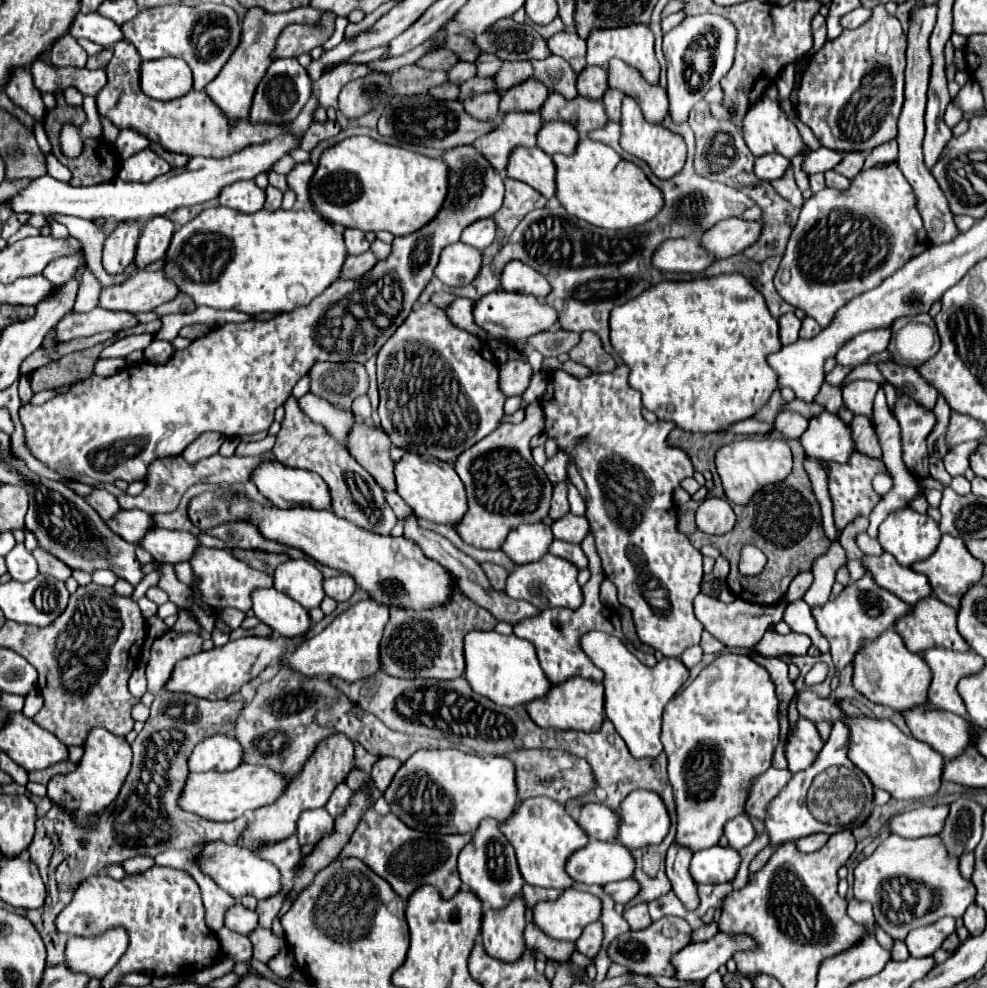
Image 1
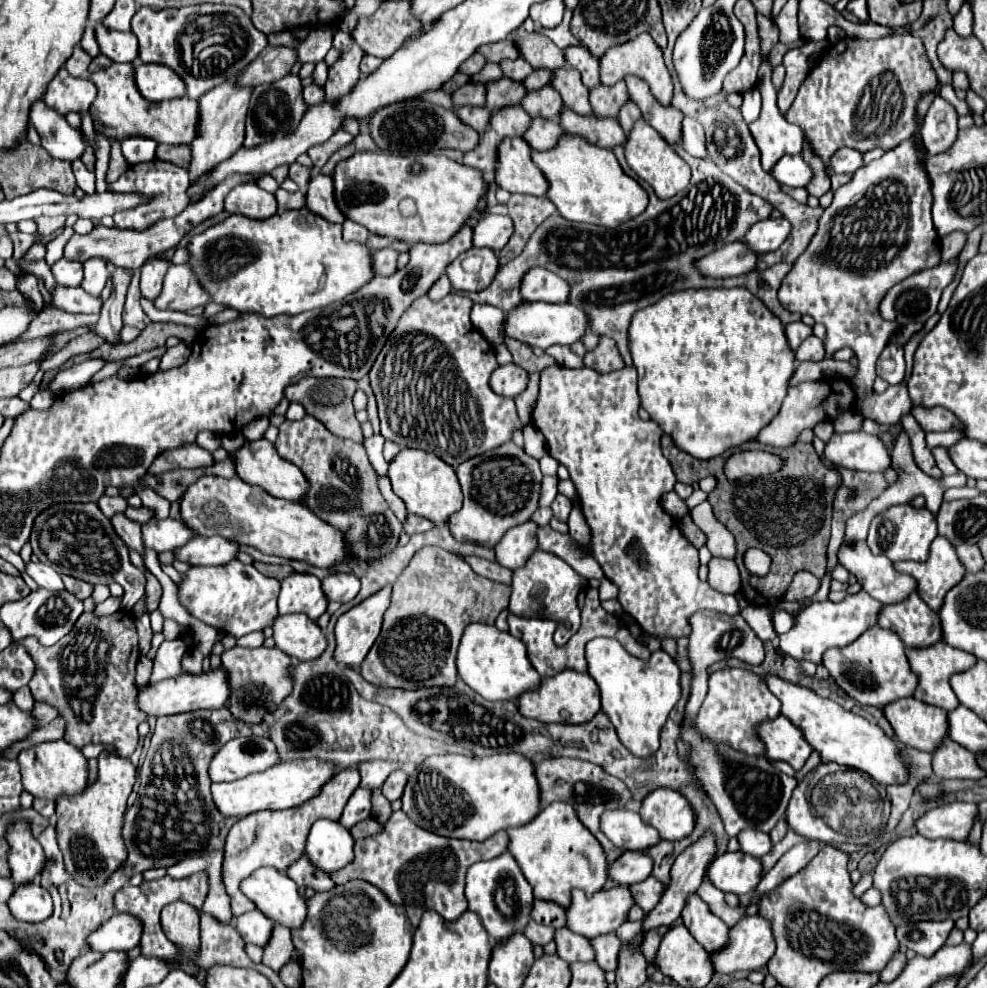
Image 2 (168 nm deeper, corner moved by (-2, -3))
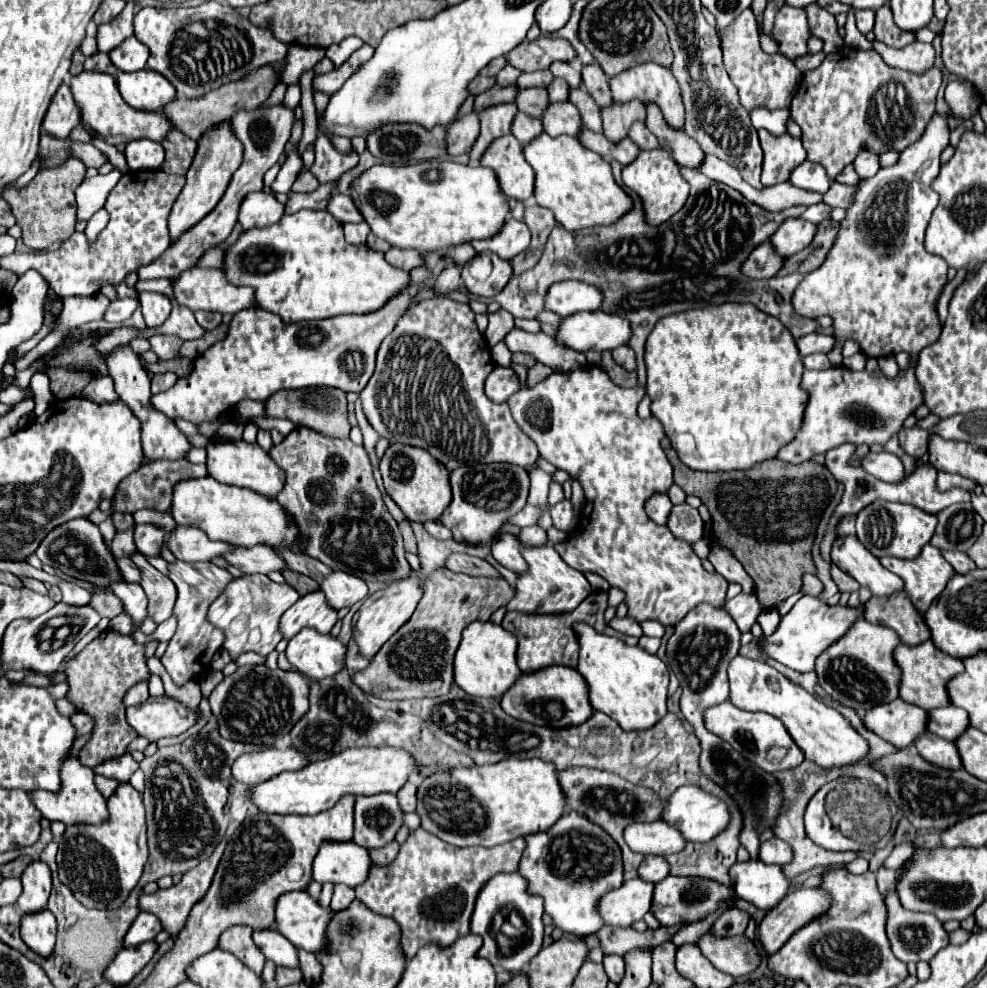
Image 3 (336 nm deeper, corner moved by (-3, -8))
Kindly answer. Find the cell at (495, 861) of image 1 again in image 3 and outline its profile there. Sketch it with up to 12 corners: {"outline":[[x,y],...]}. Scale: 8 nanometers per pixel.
{"outline":[[523,875],[481,887],[479,957],[521,971],[543,943],[543,899]]}

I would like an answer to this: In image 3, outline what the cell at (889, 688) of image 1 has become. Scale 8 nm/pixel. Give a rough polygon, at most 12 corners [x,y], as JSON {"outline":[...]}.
{"outline":[[859,619],[815,667],[855,711],[899,697],[895,631]]}

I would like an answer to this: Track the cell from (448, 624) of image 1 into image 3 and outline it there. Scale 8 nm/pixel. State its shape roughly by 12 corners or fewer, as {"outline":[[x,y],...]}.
{"outline":[[439,567],[403,627],[353,675],[381,699],[447,695],[471,621],[515,591]]}

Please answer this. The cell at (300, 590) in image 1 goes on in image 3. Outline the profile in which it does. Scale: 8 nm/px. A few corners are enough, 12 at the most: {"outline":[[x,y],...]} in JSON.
{"outline":[[323,591],[299,597],[281,617],[285,639],[303,627],[329,633],[337,611]]}

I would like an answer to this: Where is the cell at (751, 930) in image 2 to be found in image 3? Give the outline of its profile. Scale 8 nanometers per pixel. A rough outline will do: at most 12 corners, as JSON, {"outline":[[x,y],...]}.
{"outline":[[799,889],[767,911],[759,943],[767,955],[829,907],[821,889]]}

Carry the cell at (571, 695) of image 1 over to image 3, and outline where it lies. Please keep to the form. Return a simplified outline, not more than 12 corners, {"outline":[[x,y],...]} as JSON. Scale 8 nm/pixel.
{"outline":[[553,665],[521,675],[507,715],[555,729],[593,715],[585,679]]}

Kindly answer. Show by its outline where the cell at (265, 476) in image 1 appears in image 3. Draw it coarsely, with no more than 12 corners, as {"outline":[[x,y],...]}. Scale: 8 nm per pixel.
{"outline":[[211,441],[209,475],[271,499],[283,469],[257,443]]}

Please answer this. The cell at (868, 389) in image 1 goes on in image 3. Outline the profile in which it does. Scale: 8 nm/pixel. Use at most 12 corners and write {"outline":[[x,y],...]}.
{"outline":[[935,115],[863,179],[793,291],[867,359],[937,341],[949,267],[923,241],[949,143]]}

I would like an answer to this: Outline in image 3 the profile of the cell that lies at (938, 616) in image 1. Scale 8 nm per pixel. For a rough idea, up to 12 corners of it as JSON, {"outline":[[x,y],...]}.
{"outline":[[905,591],[871,597],[869,623],[891,627],[901,643],[919,645],[931,631]]}

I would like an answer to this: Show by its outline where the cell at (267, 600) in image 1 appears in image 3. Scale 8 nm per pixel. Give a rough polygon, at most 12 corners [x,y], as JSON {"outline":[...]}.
{"outline":[[307,627],[289,639],[293,669],[319,681],[343,667],[339,639]]}

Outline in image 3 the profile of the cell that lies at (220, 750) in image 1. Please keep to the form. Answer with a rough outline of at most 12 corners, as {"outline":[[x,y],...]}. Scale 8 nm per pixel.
{"outline":[[293,747],[245,753],[231,767],[239,783],[263,783],[309,759]]}

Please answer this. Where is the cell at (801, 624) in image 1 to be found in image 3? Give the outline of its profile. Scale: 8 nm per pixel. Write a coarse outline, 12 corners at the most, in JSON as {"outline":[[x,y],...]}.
{"outline":[[763,609],[757,621],[763,629],[763,637],[777,631],[777,609]]}

